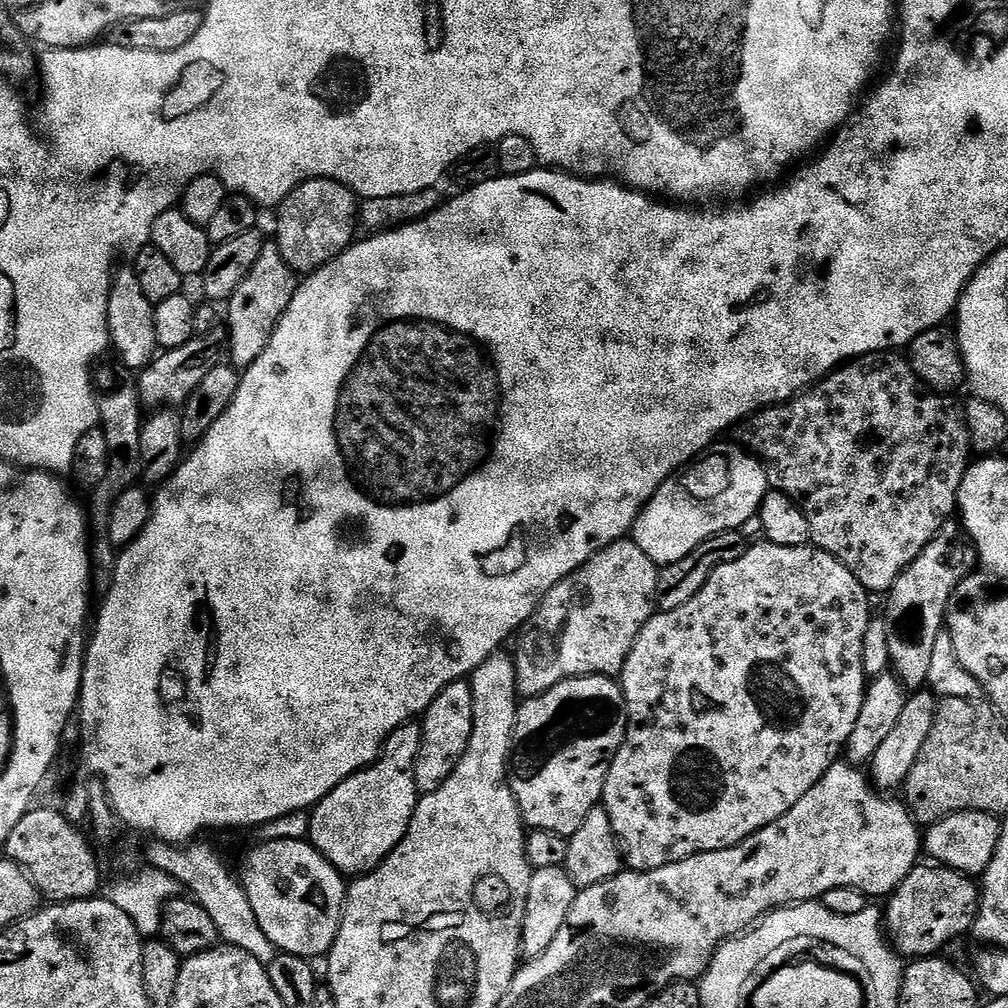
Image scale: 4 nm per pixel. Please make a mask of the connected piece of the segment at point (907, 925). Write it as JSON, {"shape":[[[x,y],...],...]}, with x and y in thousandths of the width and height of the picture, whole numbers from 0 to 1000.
{"shape":[[[921,859],[910,861],[888,885],[880,890],[881,902],[876,902],[879,928],[886,940],[897,950],[925,950],[951,929],[960,929],[972,902],[972,881],[963,869],[945,865],[942,861]]]}

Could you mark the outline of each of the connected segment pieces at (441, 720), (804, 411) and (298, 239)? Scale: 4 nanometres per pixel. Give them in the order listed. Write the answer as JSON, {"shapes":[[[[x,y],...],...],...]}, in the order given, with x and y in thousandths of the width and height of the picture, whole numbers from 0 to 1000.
{"shapes":[[[[463,674],[452,675],[421,705],[417,727],[419,728],[419,740],[415,744],[413,753],[413,785],[420,788],[435,784],[442,772],[450,764],[450,760],[458,752],[462,740],[466,736],[468,727],[468,681]]],[[[866,351],[855,353],[851,357],[843,357],[833,362],[827,369],[822,369],[813,381],[789,397],[781,401],[771,401],[768,405],[759,405],[751,409],[733,426],[735,441],[741,442],[758,461],[758,469],[762,475],[762,483],[767,488],[780,490],[800,510],[802,531],[809,543],[814,544],[819,550],[831,554],[835,562],[839,562],[855,577],[862,588],[880,588],[887,581],[891,569],[919,546],[919,542],[931,530],[931,526],[949,507],[948,491],[956,481],[956,468],[962,463],[962,445],[960,442],[960,428],[956,424],[956,406],[940,391],[927,389],[912,380],[907,367],[901,362],[900,356],[893,351]]],[[[308,179],[289,190],[276,204],[274,214],[274,234],[272,240],[276,248],[280,248],[280,256],[296,272],[309,272],[323,264],[331,256],[335,256],[348,246],[351,241],[349,233],[355,230],[355,198],[354,195],[342,185],[333,179]]]]}

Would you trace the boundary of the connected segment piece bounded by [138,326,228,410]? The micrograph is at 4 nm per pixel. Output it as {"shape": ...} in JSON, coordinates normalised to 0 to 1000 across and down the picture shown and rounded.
{"shape":[[[216,323],[203,333],[193,332],[185,343],[168,345],[160,348],[155,356],[138,370],[140,402],[151,407],[167,407],[172,403],[181,403],[196,387],[196,382],[204,376],[204,371],[212,367],[212,363],[223,360],[226,353],[225,324]]]}

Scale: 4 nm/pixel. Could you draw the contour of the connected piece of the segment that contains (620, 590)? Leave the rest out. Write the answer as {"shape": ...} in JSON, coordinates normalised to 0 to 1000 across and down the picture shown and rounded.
{"shape":[[[620,534],[613,538],[609,538],[605,542],[601,542],[595,548],[591,548],[585,554],[585,558],[581,558],[573,565],[569,565],[569,569],[558,573],[558,577],[554,577],[554,581],[550,581],[550,585],[546,585],[546,589],[542,589],[542,593],[536,598],[532,608],[519,619],[510,632],[510,640],[512,639],[512,647],[510,646],[510,654],[512,657],[512,683],[516,686],[517,691],[527,692],[530,690],[537,690],[542,685],[554,681],[554,677],[568,675],[571,671],[614,672],[615,668],[619,665],[621,653],[625,649],[625,645],[629,641],[629,637],[633,633],[637,621],[641,621],[641,617],[649,609],[654,568],[655,563],[653,561],[641,550],[637,550],[637,542],[633,542],[631,537],[626,534]]]}

